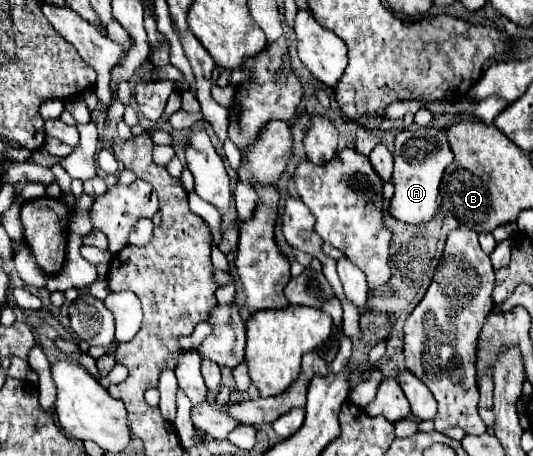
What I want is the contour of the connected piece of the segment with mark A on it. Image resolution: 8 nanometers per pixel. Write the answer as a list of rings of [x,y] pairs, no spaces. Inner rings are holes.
[[[422,126],[412,130],[402,130],[396,134],[394,142],[394,174],[392,182],[396,192],[390,200],[390,214],[406,224],[420,224],[434,218],[438,212],[438,188],[446,166],[452,164],[454,154],[450,152],[448,136],[444,128]]]

